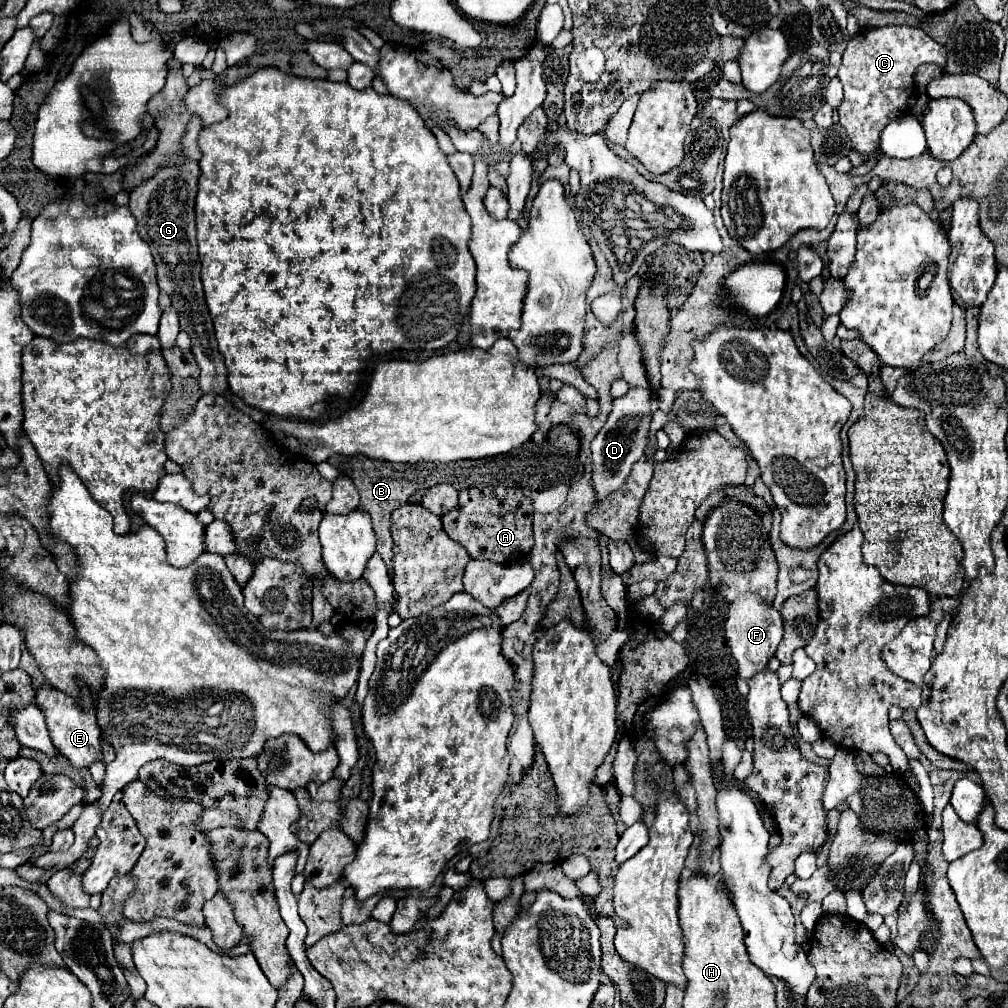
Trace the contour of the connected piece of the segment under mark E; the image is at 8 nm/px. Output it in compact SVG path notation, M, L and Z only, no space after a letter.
M39 688L37 690L37 706L41 708L47 728L51 732L53 744L63 752L63 756L71 762L73 768L89 768L93 762L101 762L101 728L97 726L95 714L91 712L91 698L87 688L83 688L83 700L81 706L75 702L75 698L55 690L55 688Z

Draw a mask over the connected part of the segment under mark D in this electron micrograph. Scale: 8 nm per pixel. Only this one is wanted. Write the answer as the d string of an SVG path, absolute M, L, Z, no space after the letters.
M631 388L623 398L613 400L613 410L599 430L595 440L591 442L593 452L593 488L595 498L603 500L611 492L619 490L625 478L631 472L631 466L645 454L649 442L649 426L655 410L655 396L649 388Z

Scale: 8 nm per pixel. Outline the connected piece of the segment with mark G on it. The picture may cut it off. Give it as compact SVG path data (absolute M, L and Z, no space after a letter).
M185 160L181 168L165 166L151 180L145 180L141 186L129 194L129 210L137 218L137 230L143 240L149 244L155 264L157 264L157 282L159 288L171 296L173 306L179 310L181 328L191 338L191 350L201 368L199 384L203 394L227 396L227 370L221 352L217 350L217 338L213 332L213 322L205 304L203 284L201 284L201 262L197 256L197 238L195 238L195 196L199 180L199 164L195 160Z

